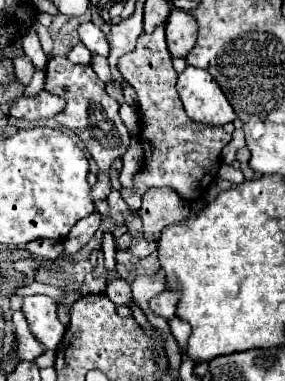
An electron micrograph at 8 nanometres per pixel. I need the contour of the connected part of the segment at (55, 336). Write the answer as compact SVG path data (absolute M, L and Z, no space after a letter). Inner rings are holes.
M44 295L24 297L22 311L28 319L30 333L38 337L44 347L58 347L64 337L64 325L58 321L56 303Z

